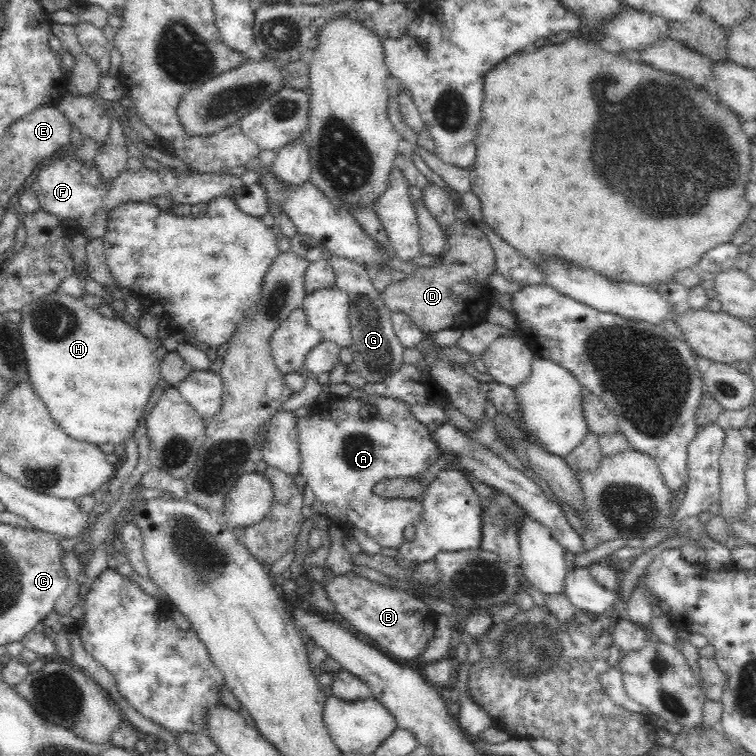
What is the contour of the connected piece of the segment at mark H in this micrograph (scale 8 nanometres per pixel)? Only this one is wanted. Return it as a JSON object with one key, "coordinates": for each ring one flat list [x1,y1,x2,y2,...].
{"coordinates":[[63,291,36,299,21,310,21,342,29,380,54,422,70,438,95,445,107,442,115,446,131,439,144,419,146,404,161,380,161,360,156,357,156,343,140,334,136,327,116,317,106,318,94,309,81,298]]}

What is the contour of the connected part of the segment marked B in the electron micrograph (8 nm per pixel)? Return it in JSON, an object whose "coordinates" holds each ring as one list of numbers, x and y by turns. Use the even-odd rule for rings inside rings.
{"coordinates":[[352,572,352,588,334,588,334,586,338,584,328,586,325,591,334,604,336,612,350,622,358,632,366,635,369,642,374,642,376,647,382,649,396,661,406,660,408,662,408,660,419,658,418,656,428,647,428,643,435,638,436,612,430,609,420,597,414,597,400,589,368,580,354,572]]}

